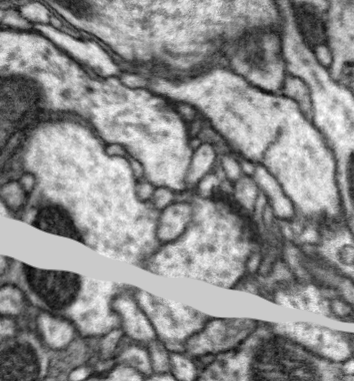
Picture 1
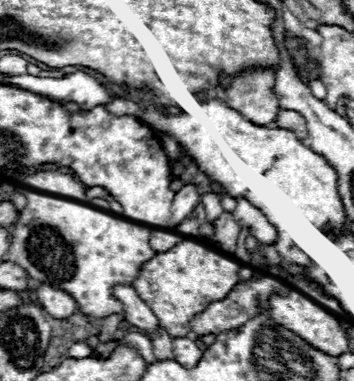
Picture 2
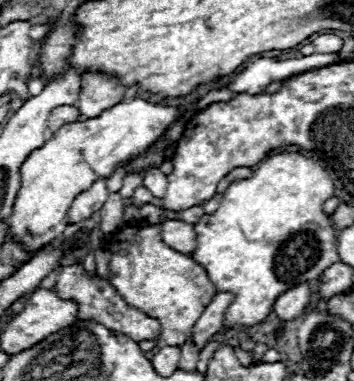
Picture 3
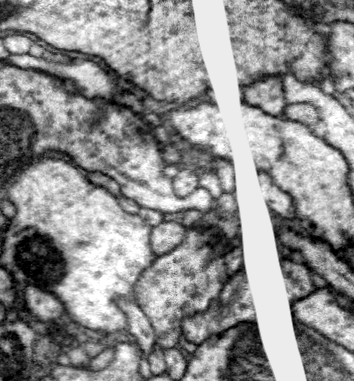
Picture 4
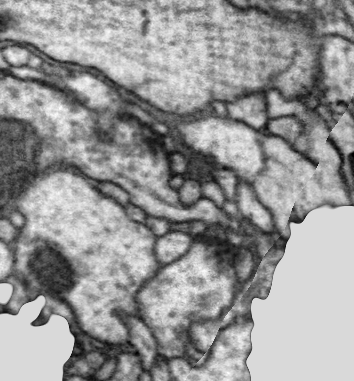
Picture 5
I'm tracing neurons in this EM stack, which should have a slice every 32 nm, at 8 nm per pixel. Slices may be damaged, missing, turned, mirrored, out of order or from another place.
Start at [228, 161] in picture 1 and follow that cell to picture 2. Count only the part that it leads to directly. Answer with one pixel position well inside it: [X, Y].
[213, 208]

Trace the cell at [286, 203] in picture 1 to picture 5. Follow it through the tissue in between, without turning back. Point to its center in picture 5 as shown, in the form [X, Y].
[251, 210]

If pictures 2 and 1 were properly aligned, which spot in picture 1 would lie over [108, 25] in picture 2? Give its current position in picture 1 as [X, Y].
[117, 8]

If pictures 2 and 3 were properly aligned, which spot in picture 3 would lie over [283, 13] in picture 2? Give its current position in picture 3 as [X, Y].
[72, 11]

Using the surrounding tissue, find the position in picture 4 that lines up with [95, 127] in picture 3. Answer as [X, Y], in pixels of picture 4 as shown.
[268, 125]

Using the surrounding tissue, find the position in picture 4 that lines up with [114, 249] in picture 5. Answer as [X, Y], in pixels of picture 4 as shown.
[110, 239]

